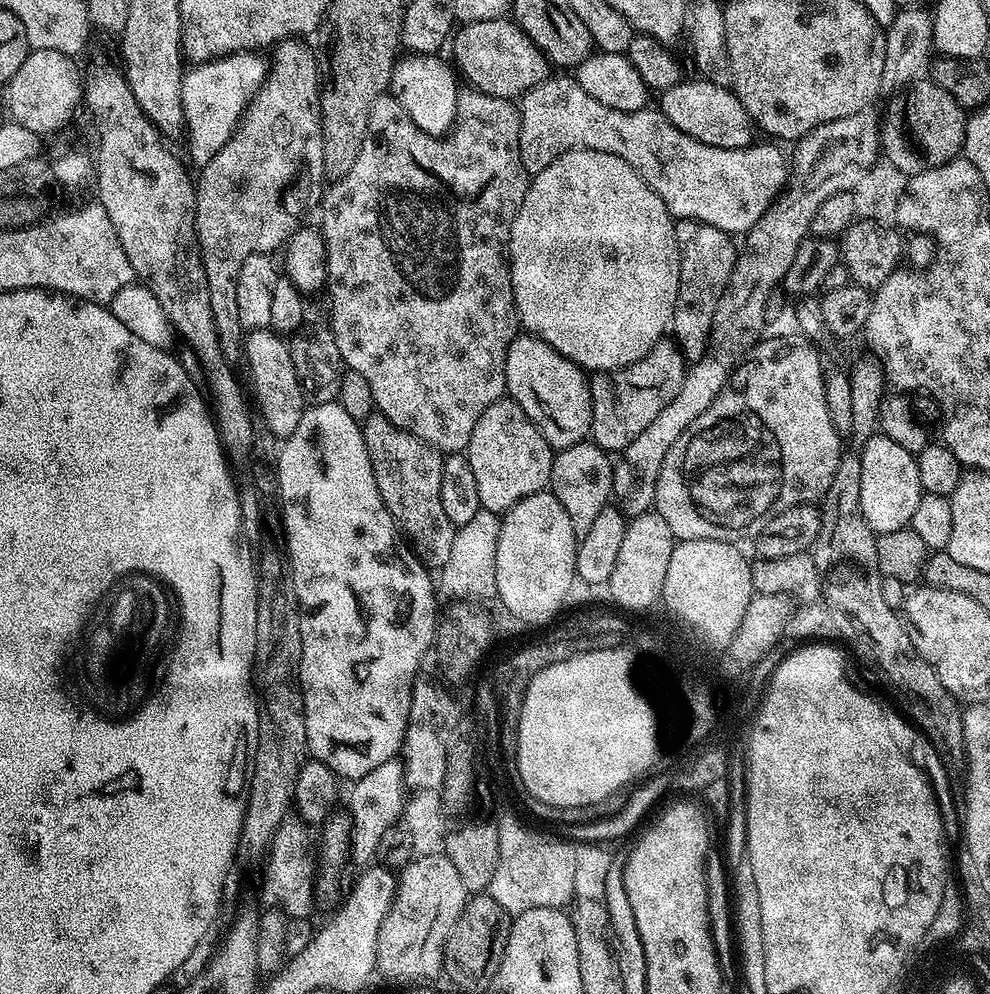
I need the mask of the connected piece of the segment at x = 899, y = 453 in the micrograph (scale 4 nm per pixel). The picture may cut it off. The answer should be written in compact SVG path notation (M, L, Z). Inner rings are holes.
M879 434L868 439L864 447L859 449L859 454L862 462L860 509L872 531L879 534L909 527L922 495L916 456L902 450L898 442L890 442L890 438Z

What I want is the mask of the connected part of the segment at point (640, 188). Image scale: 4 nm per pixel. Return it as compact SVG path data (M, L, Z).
M571 148L569 152L562 153L557 160L550 162L550 166L546 166L546 170L542 170L538 175L531 177L526 198L522 202L522 206L518 210L518 214L514 218L511 228L508 229L506 255L510 261L512 270L512 289L514 290L514 298L516 299L516 315L520 317L521 325L531 335L537 336L539 340L544 340L554 350L558 350L558 354L562 354L568 360L574 361L578 367L587 370L589 373L614 372L618 368L624 368L628 364L638 362L658 341L665 339L666 333L669 331L672 323L672 315L678 302L678 286L680 285L680 251L676 245L676 225L674 218L668 213L668 207L664 205L662 198L658 198L658 194L654 194L654 190L650 190L650 186L646 186L643 178L627 162L614 154L606 154L602 150L590 150L589 148Z

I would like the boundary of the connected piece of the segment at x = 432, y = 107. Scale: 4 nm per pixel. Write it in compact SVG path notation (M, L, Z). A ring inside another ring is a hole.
M408 54L397 59L392 70L391 95L406 110L406 114L426 134L441 137L456 122L456 97L458 76L451 67L447 68L436 54Z

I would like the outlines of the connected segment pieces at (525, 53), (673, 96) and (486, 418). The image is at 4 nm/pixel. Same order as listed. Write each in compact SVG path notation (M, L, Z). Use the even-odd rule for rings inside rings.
M512 18L463 25L451 37L451 48L459 75L463 79L465 76L468 79L467 83L479 92L501 96L503 100L523 96L532 88L544 83L550 76L547 57Z
M703 78L685 79L679 84L663 89L659 93L659 111L671 124L678 126L682 134L703 144L719 148L747 148L753 143L754 125L752 117L742 106L735 91L723 84L713 84Z
M502 398L494 402L478 418L474 426L474 434L470 434L470 442L466 449L470 462L470 470L474 470L474 483L478 486L478 498L483 511L503 514L522 498L535 492L543 492L549 487L552 479L552 458L554 449L546 442L546 438L534 426L534 422L524 413L511 398Z

